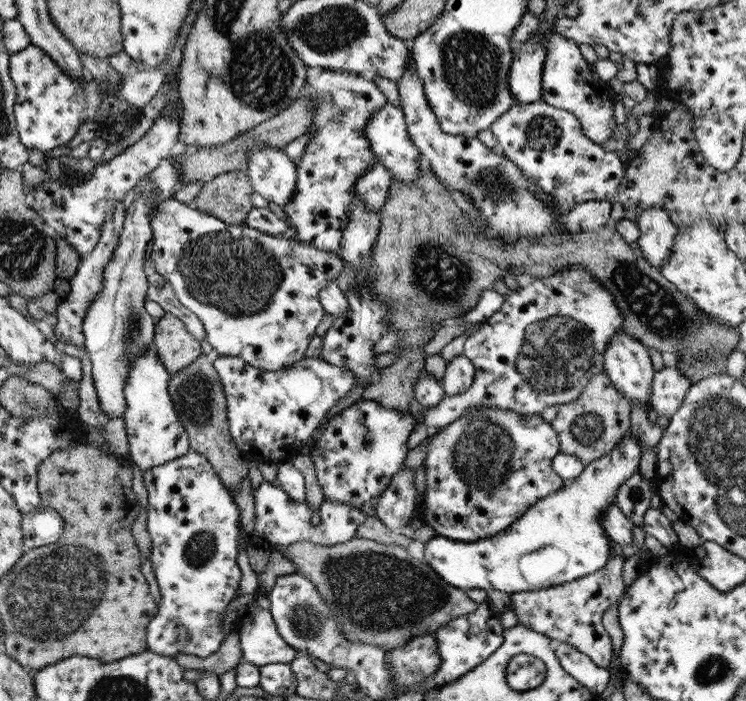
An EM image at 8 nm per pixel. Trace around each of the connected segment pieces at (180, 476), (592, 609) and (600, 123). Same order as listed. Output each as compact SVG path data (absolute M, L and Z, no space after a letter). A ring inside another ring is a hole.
M194 450L164 464L144 469L143 483L148 490L147 530L152 539L151 561L162 601L148 623L147 650L170 656L190 654L198 658L212 656L225 640L222 622L228 616L228 604L238 597L240 567L236 562L240 542L240 511L234 496L222 484L209 460Z
M616 555L608 561L602 572L592 573L578 580L542 588L542 590L512 594L512 610L518 622L550 638L554 643L569 644L575 650L589 656L594 664L608 669L610 662L614 660L614 648L612 648L610 635L602 625L602 614L624 595L622 571L626 559L624 555Z
M562 33L550 34L542 72L542 100L574 114L578 117L584 134L590 137L592 142L601 144L612 137L616 128L614 102L618 88L616 85L607 85L595 76L591 64L582 57L578 46L578 42Z

